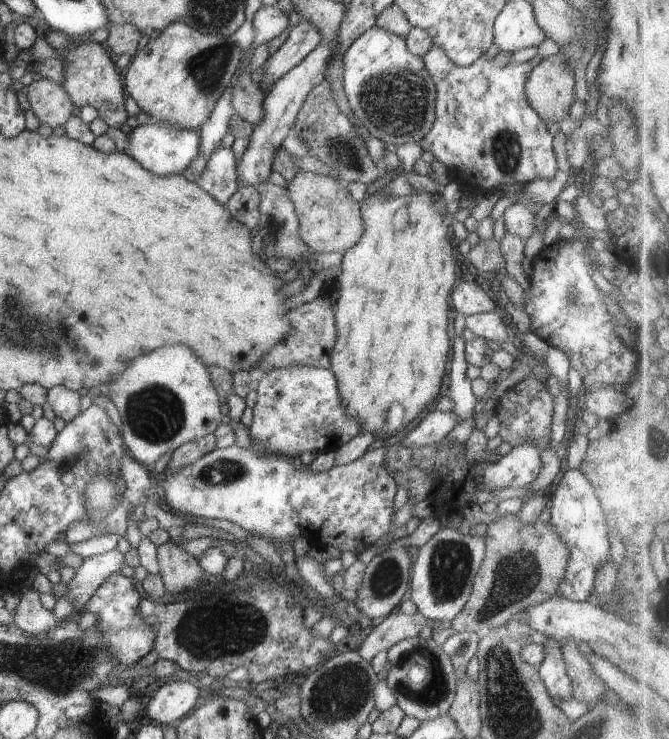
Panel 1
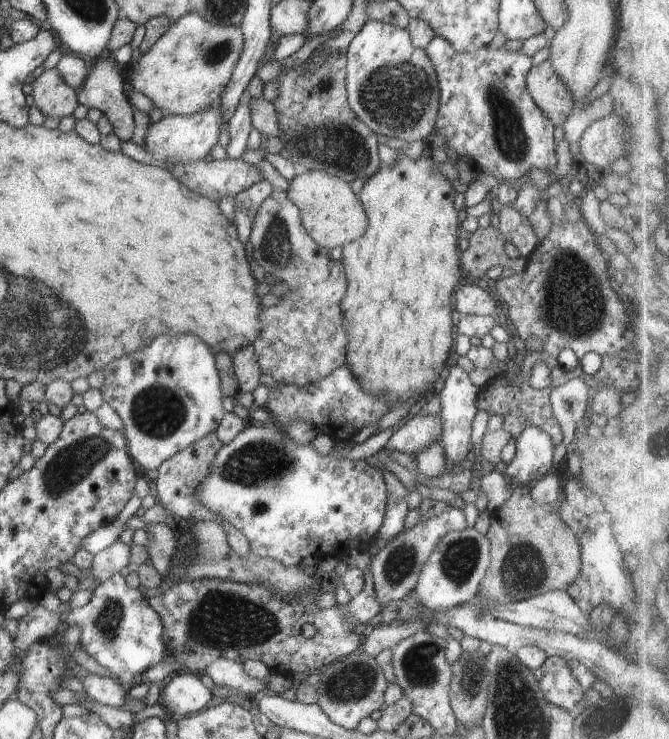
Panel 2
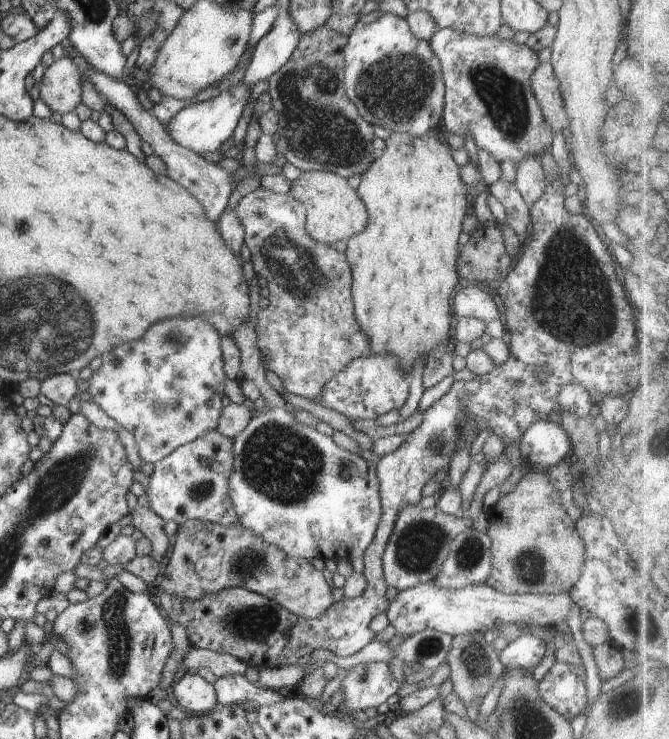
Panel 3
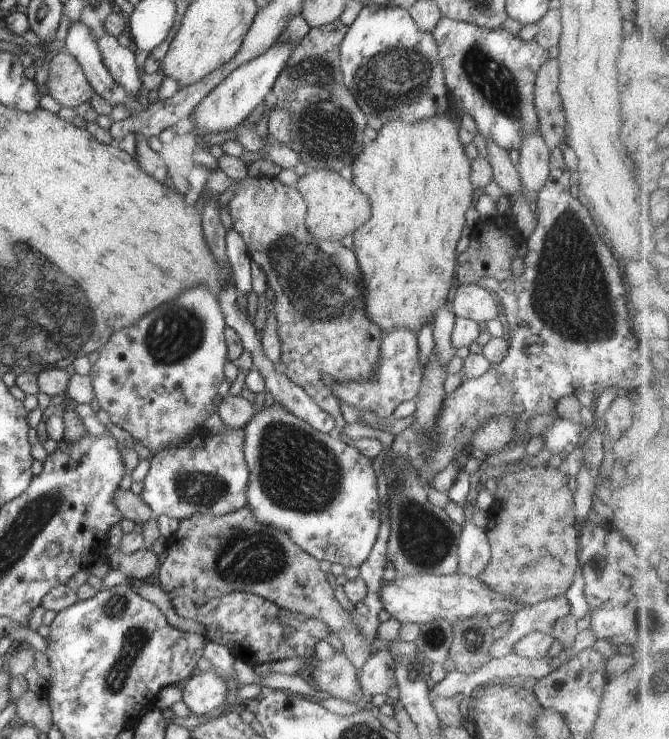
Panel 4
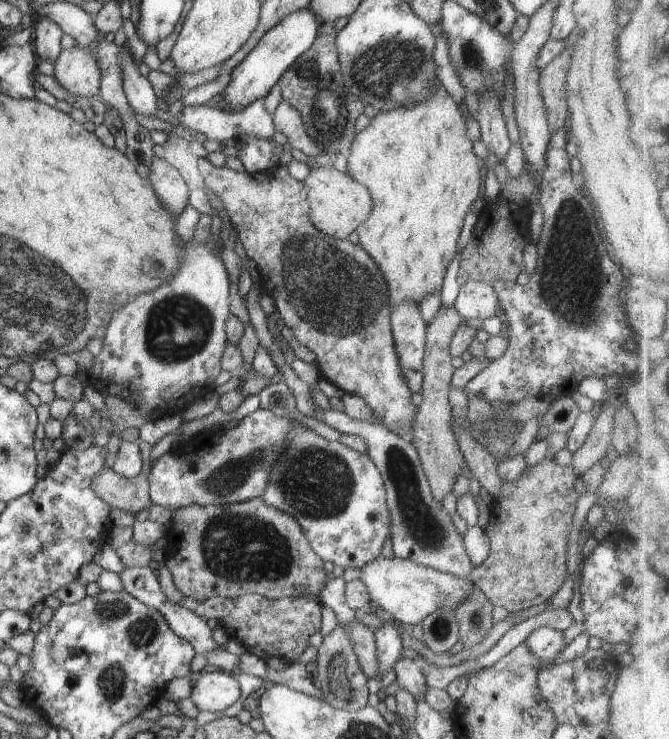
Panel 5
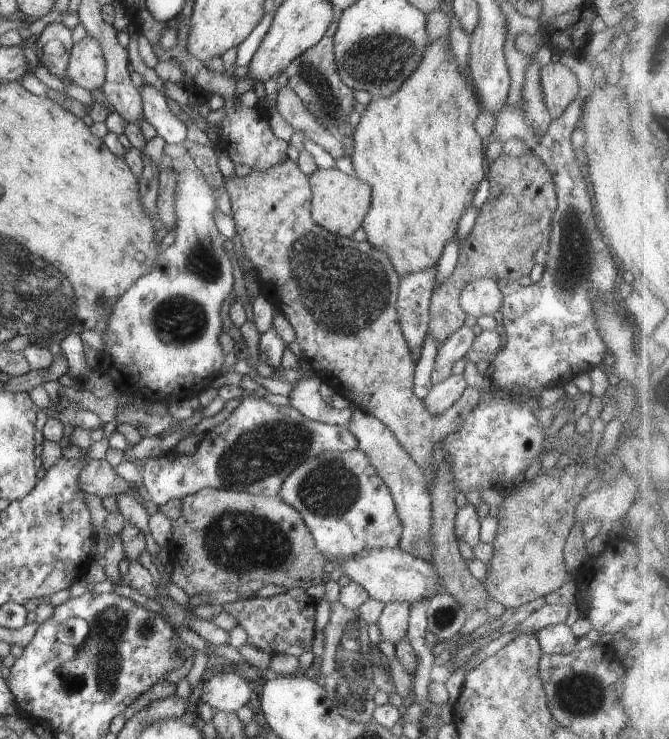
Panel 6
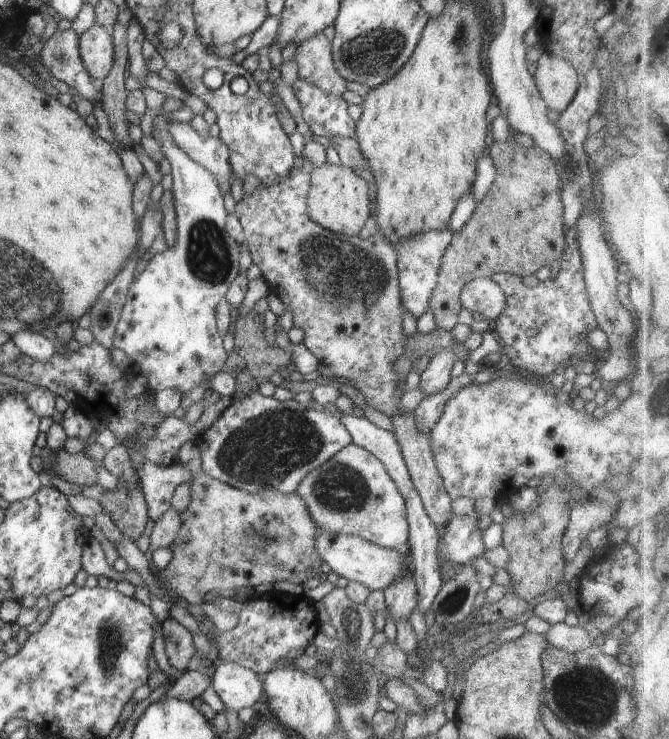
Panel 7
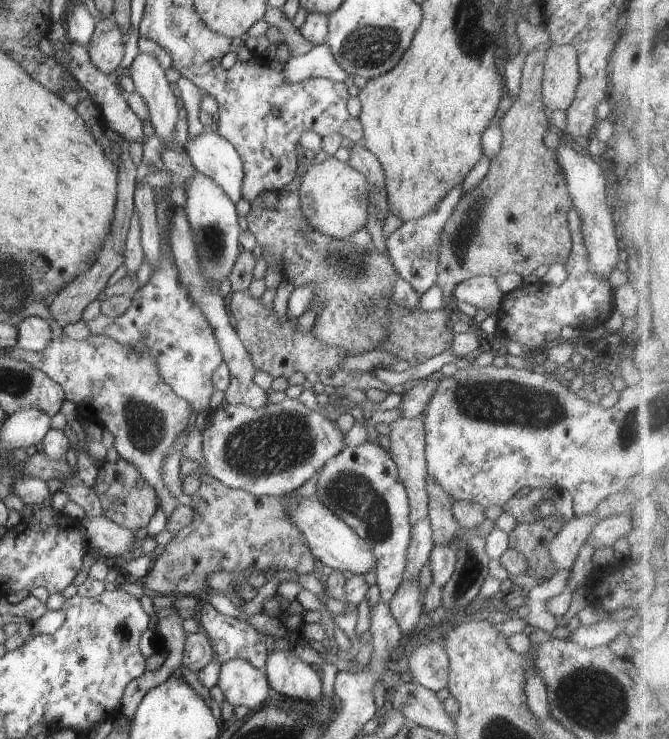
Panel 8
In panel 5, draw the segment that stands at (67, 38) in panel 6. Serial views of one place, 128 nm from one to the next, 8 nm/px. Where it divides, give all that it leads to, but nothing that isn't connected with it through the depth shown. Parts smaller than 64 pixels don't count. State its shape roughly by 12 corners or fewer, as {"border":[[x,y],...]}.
{"border":[[43,16],[34,28],[34,53],[54,62],[62,29]]}

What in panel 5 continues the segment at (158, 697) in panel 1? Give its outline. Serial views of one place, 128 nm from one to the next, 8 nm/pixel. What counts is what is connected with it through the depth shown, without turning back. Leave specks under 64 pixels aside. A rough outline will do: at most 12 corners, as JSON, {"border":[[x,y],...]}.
{"border":[[235,676],[196,677],[189,697],[199,711],[220,712],[240,698]]}

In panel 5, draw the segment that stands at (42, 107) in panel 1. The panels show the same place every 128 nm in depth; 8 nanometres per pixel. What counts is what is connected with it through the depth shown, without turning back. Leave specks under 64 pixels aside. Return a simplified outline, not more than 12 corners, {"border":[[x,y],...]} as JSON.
{"border":[[61,50],[54,78],[76,98],[99,97],[96,55]]}

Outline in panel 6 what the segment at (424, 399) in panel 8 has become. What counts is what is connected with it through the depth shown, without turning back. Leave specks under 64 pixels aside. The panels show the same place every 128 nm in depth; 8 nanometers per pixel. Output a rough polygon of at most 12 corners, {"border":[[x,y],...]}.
{"border":[[464,325],[438,349],[431,382],[447,377],[473,348],[476,335]]}

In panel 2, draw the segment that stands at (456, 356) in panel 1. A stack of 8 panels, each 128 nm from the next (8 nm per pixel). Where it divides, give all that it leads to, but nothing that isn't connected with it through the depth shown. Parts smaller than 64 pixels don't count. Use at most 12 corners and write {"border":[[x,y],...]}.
{"border":[[458,365],[439,393],[439,438],[447,460],[462,469],[481,388]]}

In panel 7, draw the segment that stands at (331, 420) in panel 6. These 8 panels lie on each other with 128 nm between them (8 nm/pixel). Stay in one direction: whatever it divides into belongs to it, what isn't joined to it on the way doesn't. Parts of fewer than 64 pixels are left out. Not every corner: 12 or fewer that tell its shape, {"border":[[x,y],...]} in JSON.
{"border":[[334,414],[354,444],[375,454],[407,506],[420,614],[444,583],[437,526],[425,511],[399,444],[356,414]]}

